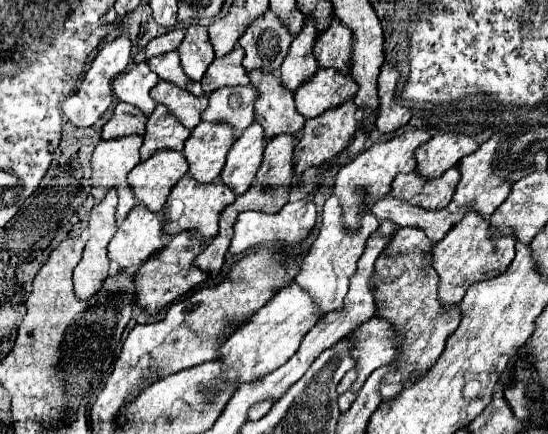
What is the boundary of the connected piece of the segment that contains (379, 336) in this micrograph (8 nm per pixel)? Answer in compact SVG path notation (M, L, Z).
M370 319L358 325L348 337L354 343L350 353L356 361L354 367L358 369L358 379L348 393L340 395L340 411L346 411L356 401L364 381L370 377L372 371L376 371L382 365L388 365L394 359L400 339L400 335L390 323L378 319Z

